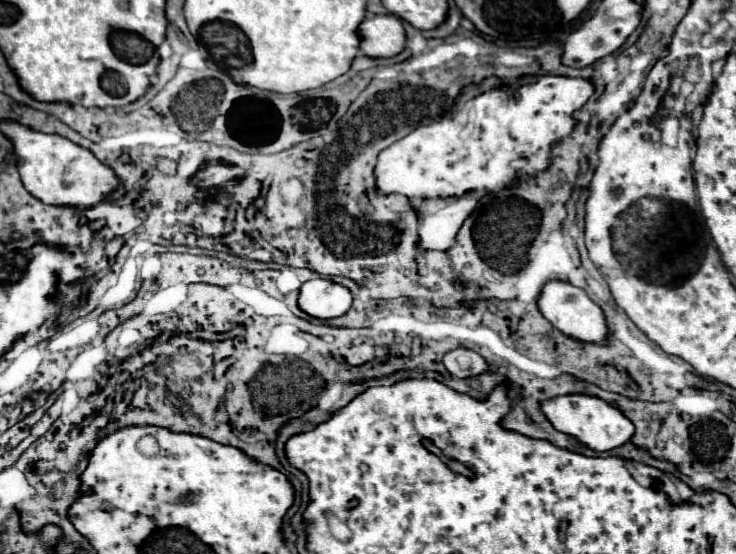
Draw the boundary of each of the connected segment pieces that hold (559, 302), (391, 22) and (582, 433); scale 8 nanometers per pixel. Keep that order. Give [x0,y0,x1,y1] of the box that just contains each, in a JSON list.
[[538,280,608,344],[360,14,406,58],[540,396,634,452]]

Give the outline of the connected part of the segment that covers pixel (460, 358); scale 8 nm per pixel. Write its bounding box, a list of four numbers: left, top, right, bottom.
[444,348,488,378]

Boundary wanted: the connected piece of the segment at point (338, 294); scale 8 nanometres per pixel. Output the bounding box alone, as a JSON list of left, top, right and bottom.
[298,278,352,320]

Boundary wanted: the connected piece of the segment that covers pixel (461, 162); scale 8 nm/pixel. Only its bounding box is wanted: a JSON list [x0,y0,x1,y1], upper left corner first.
[374,74,594,252]

